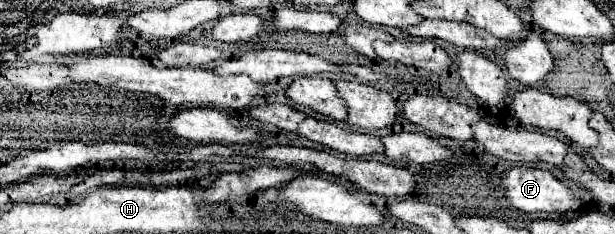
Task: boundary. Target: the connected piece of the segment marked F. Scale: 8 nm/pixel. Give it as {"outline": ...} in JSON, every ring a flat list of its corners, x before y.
{"outline":[[526,167,508,169,502,175,502,187,506,189,504,197,510,201,510,205,526,213,536,213,536,211,570,213,570,211,582,209,584,205,578,197,572,195,572,191,562,181,558,181,550,171,542,171,542,169,526,169]]}

